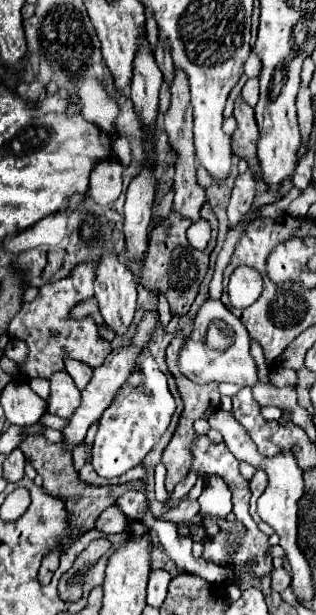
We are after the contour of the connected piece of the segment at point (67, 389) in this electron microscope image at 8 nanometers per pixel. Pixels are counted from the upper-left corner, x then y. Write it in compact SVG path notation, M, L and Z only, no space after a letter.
M56 372L50 378L50 398L48 412L60 418L70 418L80 404L80 392L66 372Z

